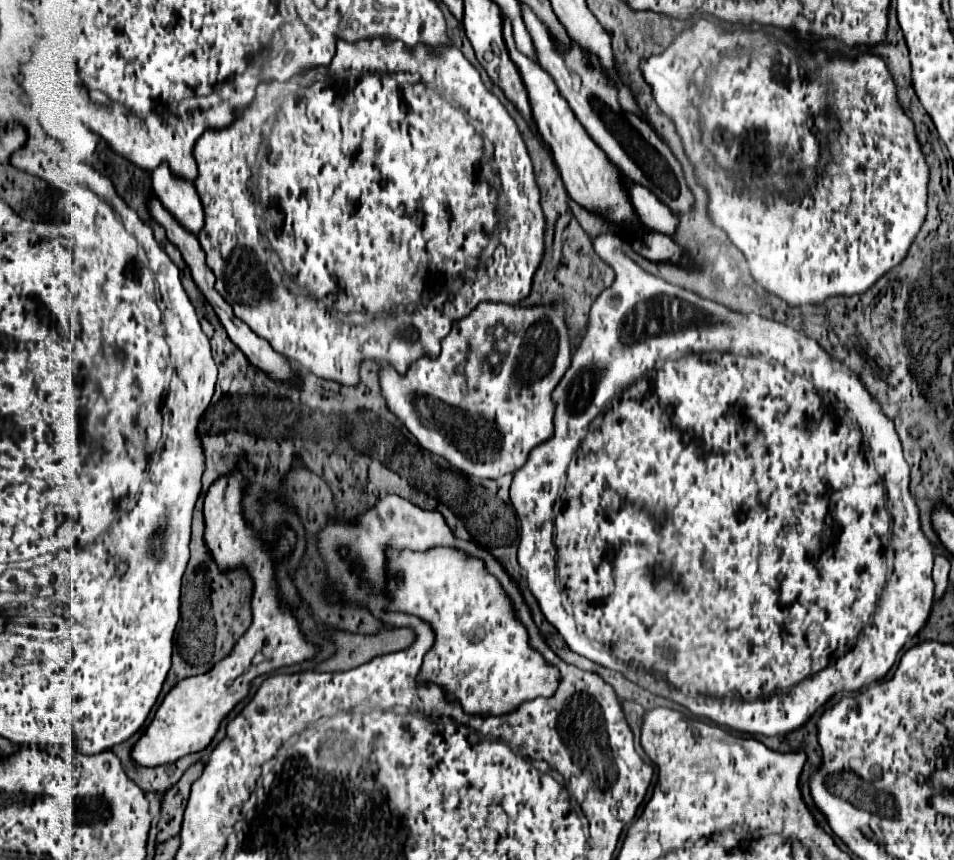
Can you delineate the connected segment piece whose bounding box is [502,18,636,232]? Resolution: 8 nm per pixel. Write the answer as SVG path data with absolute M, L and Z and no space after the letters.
M504 18L502 30L504 30L504 42L508 46L510 58L518 66L522 82L528 90L528 100L530 100L532 118L536 122L536 128L538 128L540 136L544 138L544 142L550 146L550 150L554 150L554 160L558 162L562 180L564 180L570 196L584 208L604 214L614 224L614 232L624 230L626 226L630 226L630 222L634 222L636 214L634 214L634 208L630 206L630 200L626 200L626 194L622 194L622 186L618 186L618 178L614 178L614 164L606 158L602 148L590 138L586 128L578 122L572 108L562 98L554 78L534 58L522 54L516 48L510 18Z

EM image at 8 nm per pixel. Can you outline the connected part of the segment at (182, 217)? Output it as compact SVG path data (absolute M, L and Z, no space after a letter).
M158 166L152 172L154 194L162 202L162 206L192 234L198 234L204 226L204 208L200 196L190 182L182 182L182 178L174 178L166 166Z

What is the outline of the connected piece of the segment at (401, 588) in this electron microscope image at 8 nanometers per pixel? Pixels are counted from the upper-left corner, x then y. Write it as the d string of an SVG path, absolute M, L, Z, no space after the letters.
M432 548L432 550L426 550L426 552L388 552L388 570L390 574L394 572L402 572L402 582L394 582L390 580L388 582L388 588L390 588L390 596L392 596L392 604L390 604L390 610L400 610L400 612L408 612L408 614L416 614L424 620L428 620L432 626L434 626L434 632L436 632L436 642L434 642L434 648L426 654L424 658L424 664L422 664L422 680L430 680L430 682L438 682L448 698L458 698L462 708L466 708L470 714L504 714L504 712L512 712L516 710L516 706L520 706L522 702L526 700L532 700L536 696L550 696L554 694L556 686L558 686L558 670L554 670L552 666L544 664L544 658L528 644L528 634L526 634L526 628L522 626L522 622L518 622L514 618L514 614L510 614L510 600L506 598L506 594L502 594L502 588L500 588L500 582L488 574L484 570L484 562L478 562L476 558L470 558L454 548Z

